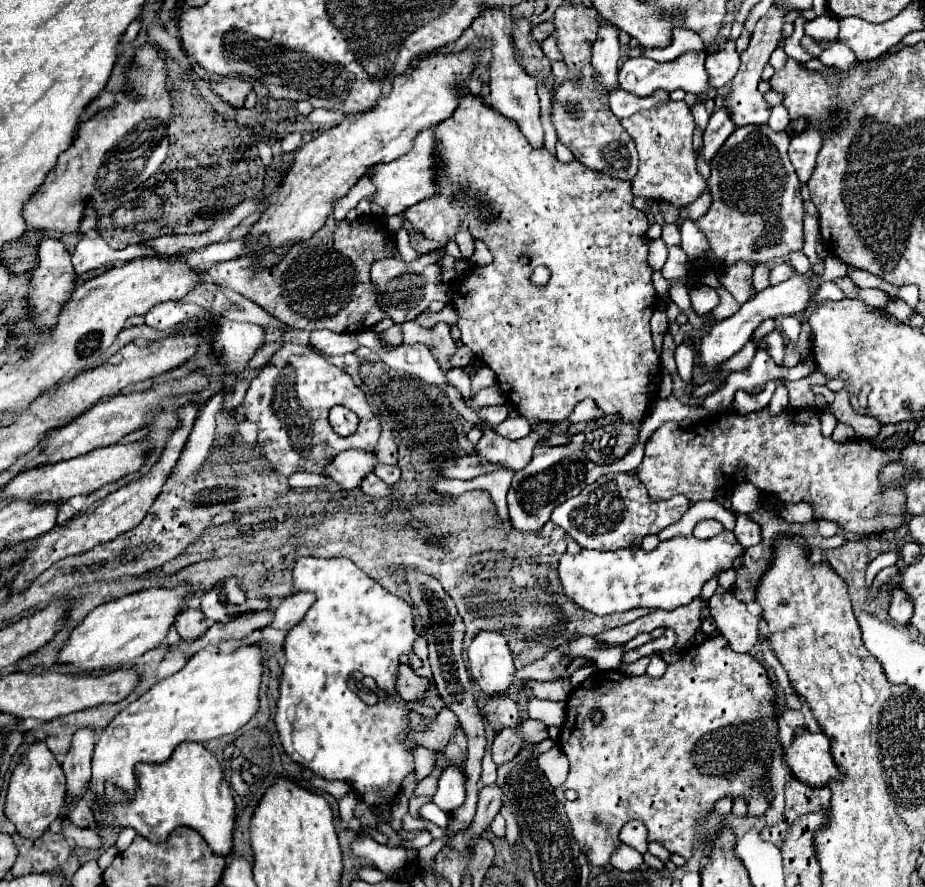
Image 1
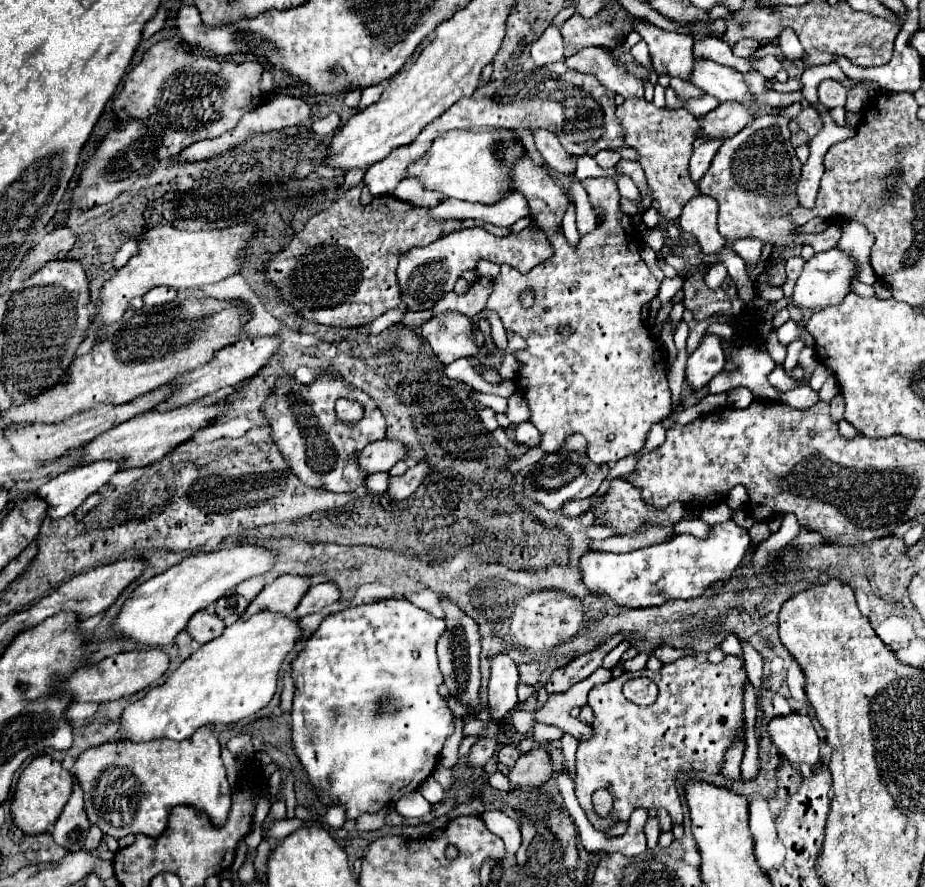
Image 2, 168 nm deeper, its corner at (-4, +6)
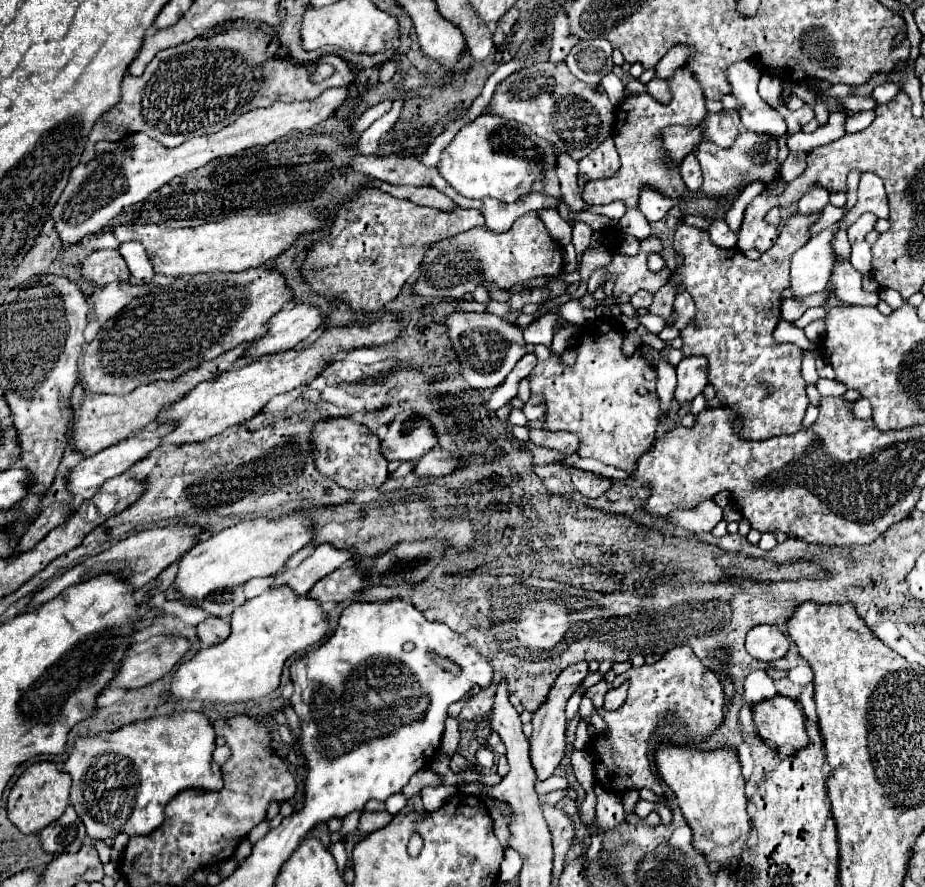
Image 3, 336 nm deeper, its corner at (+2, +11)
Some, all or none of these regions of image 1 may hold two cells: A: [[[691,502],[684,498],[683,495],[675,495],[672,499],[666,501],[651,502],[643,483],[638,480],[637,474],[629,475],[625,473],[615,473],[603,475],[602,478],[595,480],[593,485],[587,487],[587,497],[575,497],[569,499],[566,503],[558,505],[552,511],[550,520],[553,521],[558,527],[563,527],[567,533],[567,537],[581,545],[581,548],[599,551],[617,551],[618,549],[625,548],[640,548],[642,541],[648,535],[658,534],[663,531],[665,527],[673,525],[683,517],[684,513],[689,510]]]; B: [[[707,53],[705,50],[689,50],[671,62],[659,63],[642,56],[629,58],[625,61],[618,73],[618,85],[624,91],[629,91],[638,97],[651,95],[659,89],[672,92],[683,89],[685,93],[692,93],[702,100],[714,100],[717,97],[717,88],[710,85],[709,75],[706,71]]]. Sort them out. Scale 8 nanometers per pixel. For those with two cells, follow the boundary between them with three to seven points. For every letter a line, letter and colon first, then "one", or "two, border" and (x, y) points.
A: one
B: one

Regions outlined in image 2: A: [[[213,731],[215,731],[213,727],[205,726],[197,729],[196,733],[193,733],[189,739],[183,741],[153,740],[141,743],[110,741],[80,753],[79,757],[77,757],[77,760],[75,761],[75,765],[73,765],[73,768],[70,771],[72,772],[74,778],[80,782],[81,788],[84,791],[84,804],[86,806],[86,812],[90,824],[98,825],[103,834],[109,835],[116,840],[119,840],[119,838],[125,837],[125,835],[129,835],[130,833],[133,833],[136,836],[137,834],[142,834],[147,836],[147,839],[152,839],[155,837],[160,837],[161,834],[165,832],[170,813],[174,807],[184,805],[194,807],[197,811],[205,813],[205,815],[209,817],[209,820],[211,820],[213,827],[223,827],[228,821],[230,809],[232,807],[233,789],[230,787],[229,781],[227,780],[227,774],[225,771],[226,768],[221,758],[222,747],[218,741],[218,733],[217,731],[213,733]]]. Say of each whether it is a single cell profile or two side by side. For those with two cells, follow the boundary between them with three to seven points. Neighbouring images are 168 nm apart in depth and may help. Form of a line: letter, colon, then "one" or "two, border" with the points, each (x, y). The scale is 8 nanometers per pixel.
A: one

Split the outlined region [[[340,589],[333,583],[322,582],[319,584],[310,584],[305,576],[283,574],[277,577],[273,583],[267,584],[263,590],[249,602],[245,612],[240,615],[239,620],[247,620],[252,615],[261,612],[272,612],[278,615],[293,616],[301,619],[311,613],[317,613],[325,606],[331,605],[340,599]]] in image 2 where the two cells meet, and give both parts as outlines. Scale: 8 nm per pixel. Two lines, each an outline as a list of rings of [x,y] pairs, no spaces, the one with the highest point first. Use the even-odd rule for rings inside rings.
[[[283,574],[249,602],[239,620],[247,620],[261,612],[272,612],[278,615],[292,616],[293,610],[306,591],[310,589],[310,580],[305,576]]]
[[[329,582],[312,584],[293,610],[293,618],[300,620],[301,617],[304,618],[306,615],[311,615],[311,613],[317,613],[325,606],[338,601],[340,599],[339,590],[335,584]]]

